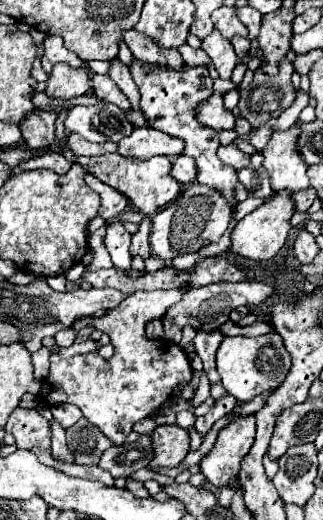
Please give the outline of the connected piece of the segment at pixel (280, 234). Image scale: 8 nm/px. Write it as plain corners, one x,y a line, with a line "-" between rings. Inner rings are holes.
287,190
277,192
277,194
273,194
271,202
255,208
251,214
247,214
243,220
239,220
231,232
231,248
229,250
233,254
239,254
241,258
249,258
255,262
269,262
271,258
275,258
277,252
283,248
287,234
291,230
289,220
293,216
295,208
293,208
293,202
289,196
291,194

